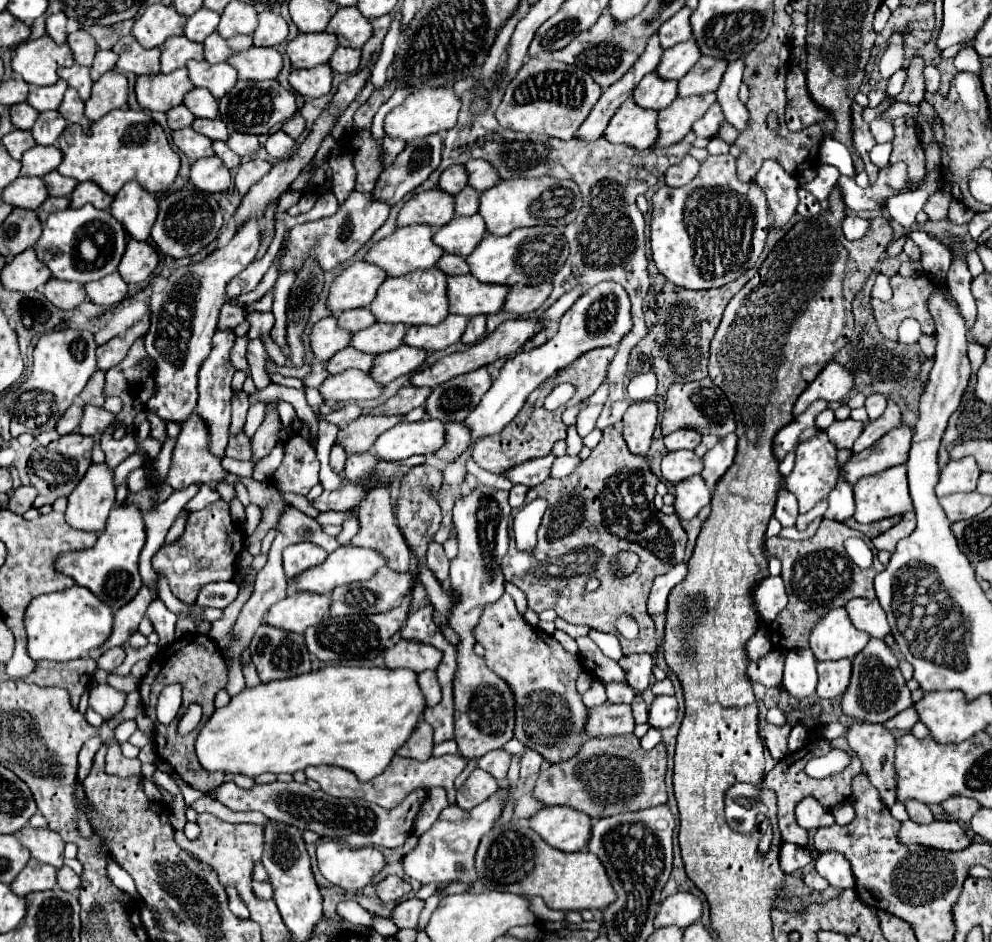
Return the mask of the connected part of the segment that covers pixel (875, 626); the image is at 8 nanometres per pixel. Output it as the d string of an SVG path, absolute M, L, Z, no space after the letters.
M866 597L850 599L846 603L846 611L854 627L860 631L866 631L870 637L884 639L890 633L886 613L880 607L878 599L866 599Z

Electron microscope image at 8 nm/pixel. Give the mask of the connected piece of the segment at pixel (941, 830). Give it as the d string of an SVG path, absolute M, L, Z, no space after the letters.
M906 821L902 823L898 835L902 843L920 843L926 847L946 851L960 851L972 843L972 839L958 821L932 821L930 825Z

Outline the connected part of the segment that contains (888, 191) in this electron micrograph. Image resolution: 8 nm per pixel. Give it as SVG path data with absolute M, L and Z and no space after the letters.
M902 163L886 165L884 169L880 169L876 183L870 185L868 189L860 189L856 185L856 181L850 177L840 175L840 179L838 179L846 207L856 213L882 209L890 197L894 197L898 193L916 191L922 187L922 183L924 183L924 179L920 181L920 185L914 185L906 173L906 165L902 165Z

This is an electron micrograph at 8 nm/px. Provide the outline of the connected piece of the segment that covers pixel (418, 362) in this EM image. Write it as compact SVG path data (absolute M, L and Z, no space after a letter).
M402 345L390 353L382 353L374 359L374 367L370 369L370 375L386 385L402 375L410 375L414 373L418 367L422 367L422 363L426 361L428 351L424 349L414 349L410 345Z

